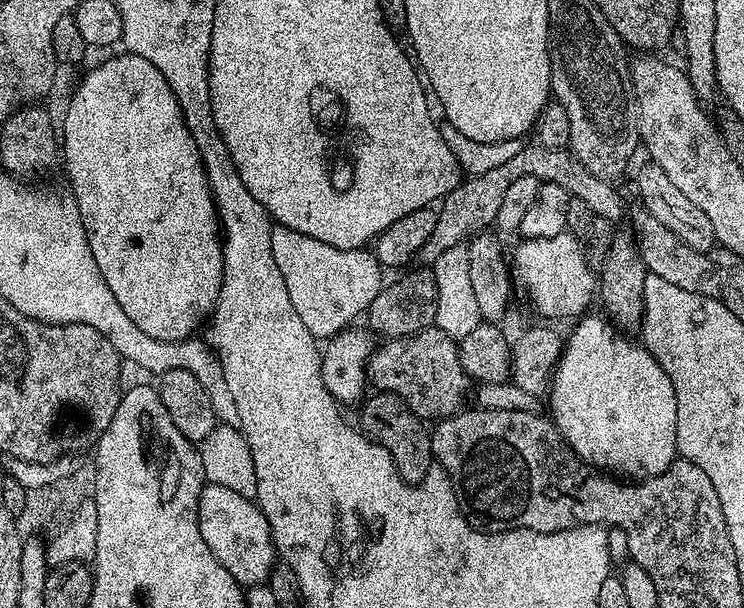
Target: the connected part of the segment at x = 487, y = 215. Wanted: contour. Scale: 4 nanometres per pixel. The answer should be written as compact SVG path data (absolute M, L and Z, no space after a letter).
M539 142L525 143L518 151L513 152L512 156L502 166L497 166L494 170L489 170L487 174L478 174L477 176L468 176L449 196L439 201L438 211L436 212L436 221L434 222L434 231L430 233L430 238L426 238L426 246L422 246L418 260L421 265L431 266L436 263L438 257L446 254L446 250L450 250L450 246L458 246L465 243L469 238L483 233L487 226L495 225L496 215L498 214L498 205L502 203L506 190L512 185L517 178L526 178L533 176L538 178L541 184L553 184L554 186L562 186L562 190L566 190L571 198L582 198L582 202L586 202L586 206L590 206L593 216L601 216L607 220L616 222L620 216L620 196L616 193L617 185L615 183L598 178L594 174L590 174L590 170L586 170L586 166L582 166L582 162L578 162L578 158L568 148L547 148Z

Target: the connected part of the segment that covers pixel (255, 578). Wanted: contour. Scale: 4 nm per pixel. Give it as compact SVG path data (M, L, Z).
M219 482L205 483L199 496L198 522L211 553L243 587L268 580L276 562L275 541L264 512L249 495L237 494L232 487L222 486Z

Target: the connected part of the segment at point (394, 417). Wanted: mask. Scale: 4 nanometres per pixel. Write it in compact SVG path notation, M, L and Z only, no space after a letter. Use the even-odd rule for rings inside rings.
M377 391L372 395L376 396L369 395L359 405L359 427L365 436L369 436L376 444L381 444L392 455L398 474L404 479L405 484L415 486L424 483L428 472L434 466L432 438L425 421L414 415L392 392Z

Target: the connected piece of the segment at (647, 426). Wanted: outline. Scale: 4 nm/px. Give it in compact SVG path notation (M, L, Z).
M603 315L587 316L575 321L576 329L569 334L568 345L563 345L550 377L550 387L546 393L547 407L548 404L552 407L550 419L577 458L592 465L593 469L632 482L649 480L666 471L678 456L678 402L674 398L674 382L670 382L670 374L662 370L660 363L648 353L643 343L636 341L635 344L627 340L624 337L627 335Z

